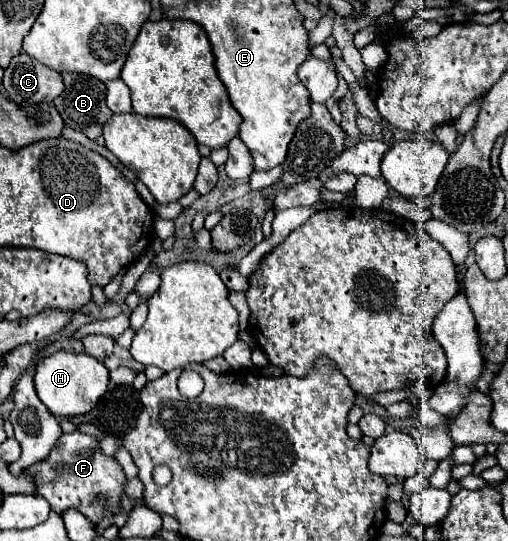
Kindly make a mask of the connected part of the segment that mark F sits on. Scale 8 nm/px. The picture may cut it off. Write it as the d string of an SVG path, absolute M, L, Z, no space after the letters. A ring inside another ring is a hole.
M79 431L63 433L53 451L49 453L49 457L45 461L31 465L27 473L35 479L37 493L41 493L41 497L45 497L51 509L57 509L57 513L75 507L93 523L99 523L105 517L109 517L109 511L119 513L119 499L123 495L125 473L113 457L105 457L99 451L99 441L91 435ZM99 495L107 499L107 509L99 505L97 501Z

